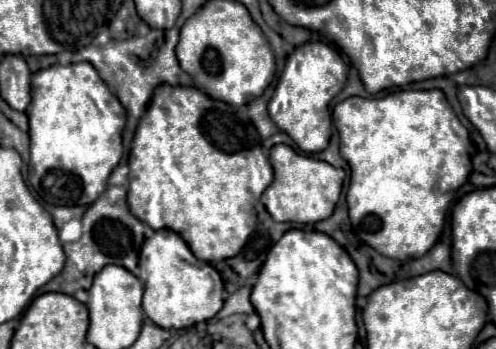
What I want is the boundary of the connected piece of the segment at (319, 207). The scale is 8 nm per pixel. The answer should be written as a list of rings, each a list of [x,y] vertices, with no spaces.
[[[285,144],[273,146],[269,160],[275,172],[275,180],[263,192],[261,202],[265,204],[273,220],[309,224],[309,222],[321,222],[333,214],[345,178],[345,172],[341,168],[335,168],[327,162],[309,156],[301,156],[291,146]]]

